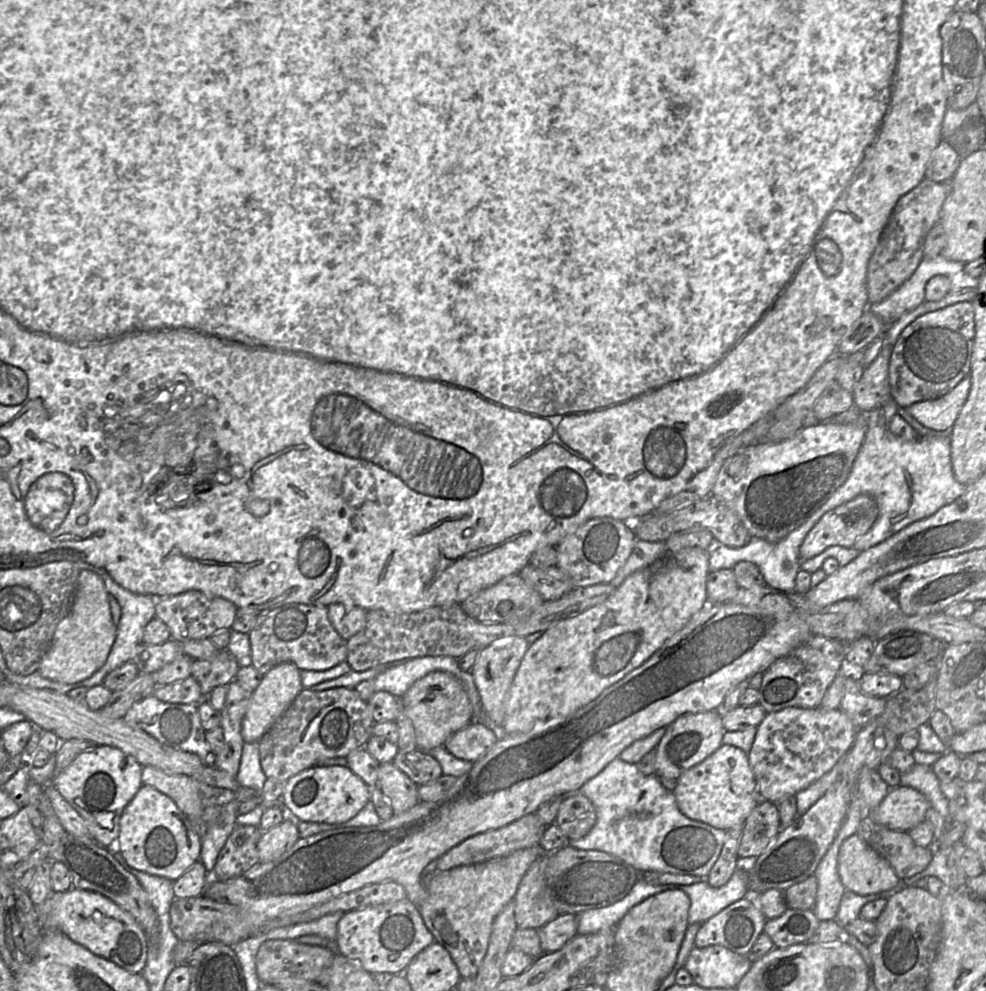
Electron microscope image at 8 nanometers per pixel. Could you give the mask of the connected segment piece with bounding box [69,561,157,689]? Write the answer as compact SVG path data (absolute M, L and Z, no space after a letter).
M77 561L77 564L80 569L91 569L103 575L103 581L106 591L108 592L108 594L113 595L121 606L121 618L119 624L117 625L115 641L105 663L92 676L85 680L77 682L77 685L72 685L72 687L69 687L69 689L75 689L80 686L91 688L95 685L102 684L105 676L109 672L120 667L128 661L133 661L138 647L143 643L143 633L146 625L156 616L155 606L157 598L154 598L150 595L136 594L127 590L126 588L120 586L117 582L115 582L109 575L109 573L103 568L99 568L82 561Z

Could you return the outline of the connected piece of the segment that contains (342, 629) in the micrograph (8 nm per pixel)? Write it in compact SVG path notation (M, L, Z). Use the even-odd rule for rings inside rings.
M335 603L329 605L327 609L333 628L345 641L360 632L366 625L367 611L360 607Z

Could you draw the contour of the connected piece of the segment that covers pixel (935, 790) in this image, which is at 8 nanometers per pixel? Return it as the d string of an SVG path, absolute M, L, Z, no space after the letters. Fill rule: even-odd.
M915 763L909 771L901 774L899 783L901 786L912 787L922 793L944 818L946 829L946 823L949 820L949 801L942 794L940 781L931 766Z

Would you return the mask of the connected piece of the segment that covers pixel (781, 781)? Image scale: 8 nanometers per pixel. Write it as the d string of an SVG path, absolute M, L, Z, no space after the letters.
M788 707L767 713L756 727L756 735L748 752L759 797L778 804L784 798L807 788L848 752L858 728L841 709L823 710Z

